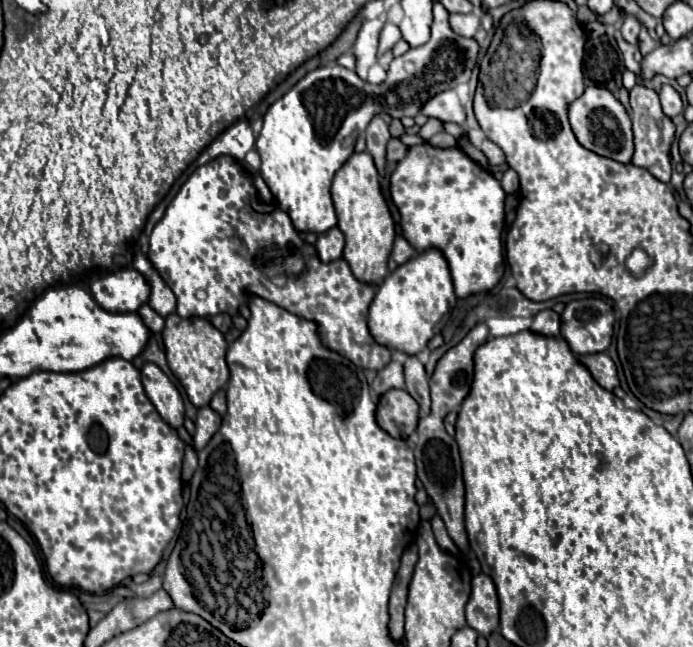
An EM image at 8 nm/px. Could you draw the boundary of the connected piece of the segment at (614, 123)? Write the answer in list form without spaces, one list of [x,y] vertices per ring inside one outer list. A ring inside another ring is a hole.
[[[588,86],[586,92],[570,104],[570,126],[574,130],[576,140],[586,150],[612,158],[620,164],[628,164],[632,160],[632,154],[634,154],[632,122],[630,122],[630,116],[626,114],[626,108],[610,90],[604,90],[602,86]]]

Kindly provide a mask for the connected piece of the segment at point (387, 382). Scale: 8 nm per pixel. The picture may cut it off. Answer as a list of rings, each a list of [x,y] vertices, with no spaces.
[[[390,362],[386,368],[382,368],[372,382],[372,390],[378,396],[382,396],[384,392],[388,392],[392,388],[404,388],[404,374],[402,374],[402,366],[398,362]]]

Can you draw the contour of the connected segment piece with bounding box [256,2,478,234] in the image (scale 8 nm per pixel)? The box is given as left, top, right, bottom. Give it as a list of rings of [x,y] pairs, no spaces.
[[[434,2],[434,24],[432,24],[430,40],[424,46],[416,50],[408,50],[406,54],[394,58],[384,84],[372,86],[360,80],[352,70],[334,64],[308,72],[290,92],[286,92],[280,100],[276,100],[264,116],[262,130],[256,138],[256,150],[262,160],[260,174],[268,184],[276,204],[290,216],[296,230],[322,234],[336,226],[336,212],[330,198],[332,178],[338,172],[338,168],[352,156],[358,132],[366,130],[374,114],[388,114],[392,118],[416,116],[422,104],[434,94],[454,88],[460,82],[468,82],[470,72],[476,64],[476,56],[478,56],[478,44],[472,38],[460,38],[458,34],[454,34],[448,26],[446,8],[440,2]]]

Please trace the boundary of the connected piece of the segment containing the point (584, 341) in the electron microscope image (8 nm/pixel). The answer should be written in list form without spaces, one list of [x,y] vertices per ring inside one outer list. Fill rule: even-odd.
[[[602,298],[572,300],[562,312],[562,338],[578,356],[604,352],[614,334],[614,310]]]

